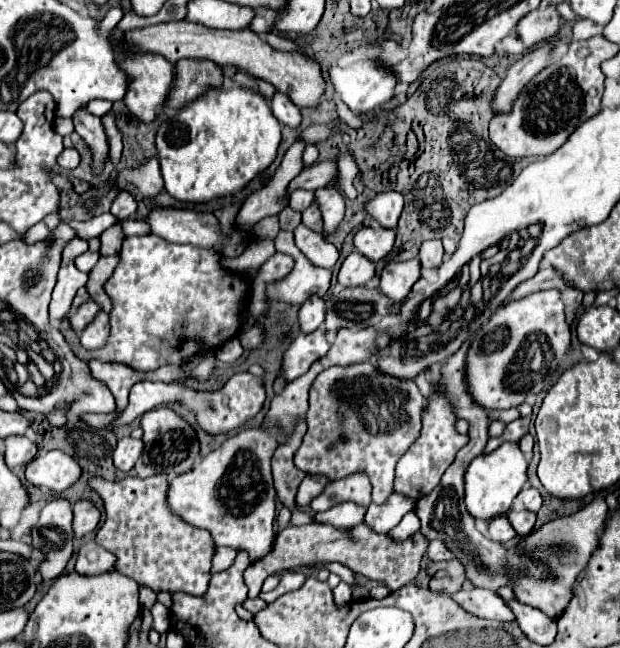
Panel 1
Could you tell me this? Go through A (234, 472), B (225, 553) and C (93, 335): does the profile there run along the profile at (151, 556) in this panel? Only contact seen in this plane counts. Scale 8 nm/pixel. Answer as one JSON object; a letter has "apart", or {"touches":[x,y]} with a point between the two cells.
{"A":{"touches":[185,520]},"B":{"touches":[211,560]},"C":"apart"}

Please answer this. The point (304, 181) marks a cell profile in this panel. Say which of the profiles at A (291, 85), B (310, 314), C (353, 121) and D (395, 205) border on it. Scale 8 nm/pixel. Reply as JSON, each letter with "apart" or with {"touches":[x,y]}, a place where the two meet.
{"A":"apart","B":"apart","C":"apart","D":"apart"}

